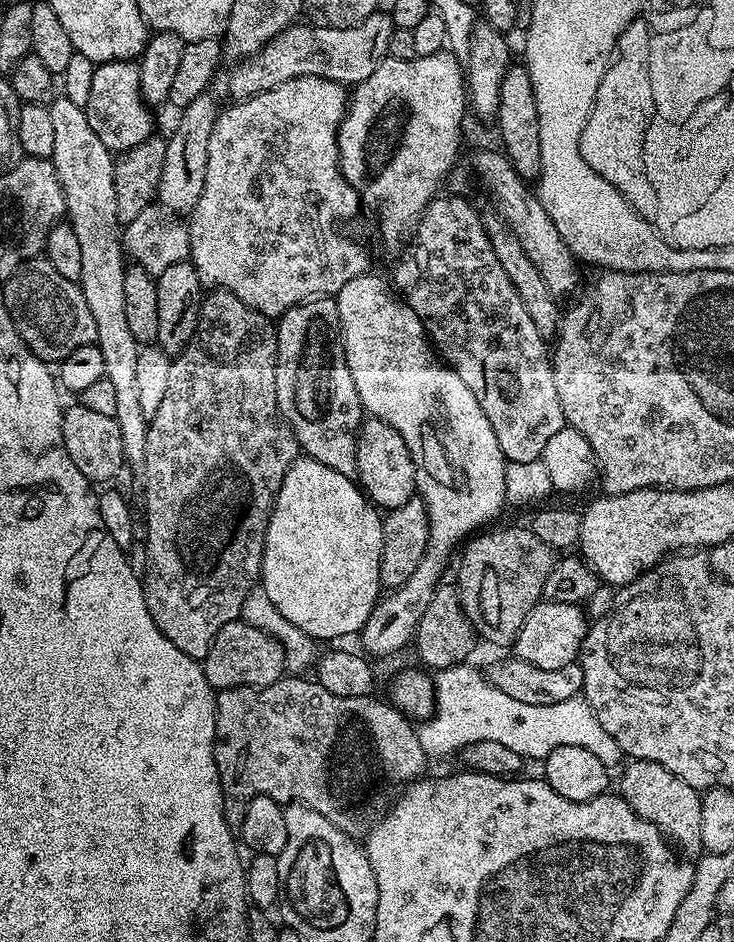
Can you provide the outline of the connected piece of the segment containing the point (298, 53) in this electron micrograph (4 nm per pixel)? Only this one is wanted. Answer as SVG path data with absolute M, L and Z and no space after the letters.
M378 10L370 14L370 18L356 28L323 27L311 28L308 24L297 22L278 33L262 50L233 63L236 65L228 76L227 99L232 102L249 100L282 82L303 76L326 78L345 86L355 86L370 78L380 63L389 59L394 29L387 11Z

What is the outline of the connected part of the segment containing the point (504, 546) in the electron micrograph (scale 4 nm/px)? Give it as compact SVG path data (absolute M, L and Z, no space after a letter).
M531 527L495 528L481 531L467 541L454 583L460 589L462 610L477 637L492 644L511 645L522 630L522 622L526 622L530 610L534 610L544 595L554 550L535 536Z

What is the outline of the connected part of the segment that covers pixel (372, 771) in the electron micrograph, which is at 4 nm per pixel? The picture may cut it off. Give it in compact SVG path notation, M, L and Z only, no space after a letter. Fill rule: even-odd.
M285 674L280 677L278 682L274 682L265 688L221 688L216 692L216 765L218 766L218 774L220 775L220 785L224 791L224 817L226 818L226 822L232 827L232 829L238 830L242 826L244 807L246 807L246 805L248 805L249 802L255 798L255 796L269 796L285 806L295 802L297 804L304 804L307 806L307 808L318 810L318 814L322 814L327 820L334 822L334 826L338 826L338 830L342 830L348 836L353 838L367 837L368 833L372 831L373 826L375 826L382 819L381 816L385 813L386 807L384 808L384 792L390 791L391 788L397 787L396 789L399 789L401 786L411 784L414 780L421 779L421 777L425 775L424 767L426 767L427 764L430 764L430 757L422 750L420 734L419 731L417 731L417 729L414 727L413 721L405 716L403 712L400 712L399 709L393 707L391 703L384 702L384 704L379 704L378 701L372 700L373 697L371 695L358 697L338 697L335 694L330 694L330 691L324 690L323 686L318 684L315 679L310 678L310 680L303 680L303 678L300 676L303 675Z

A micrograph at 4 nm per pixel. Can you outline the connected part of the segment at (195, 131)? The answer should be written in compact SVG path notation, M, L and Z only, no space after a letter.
M205 94L179 109L176 129L166 140L166 158L162 162L162 178L158 178L156 200L177 214L191 213L206 182L206 154L210 147L210 130L214 130L218 104Z

